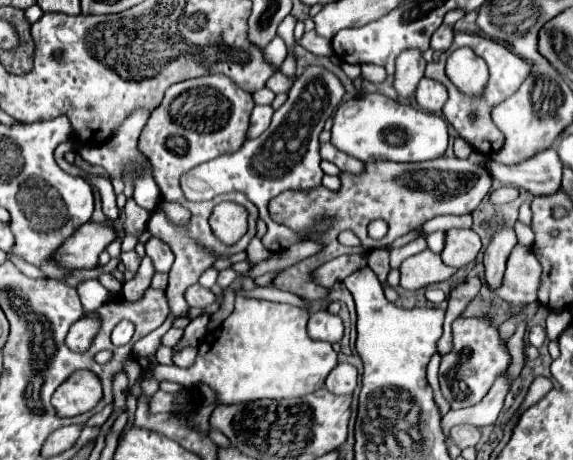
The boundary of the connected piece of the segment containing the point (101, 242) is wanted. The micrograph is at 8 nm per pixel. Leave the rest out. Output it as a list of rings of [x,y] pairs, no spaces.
[[[84,223],[60,249],[60,261],[68,269],[92,269],[98,265],[98,255],[118,237],[122,231],[114,223]]]

